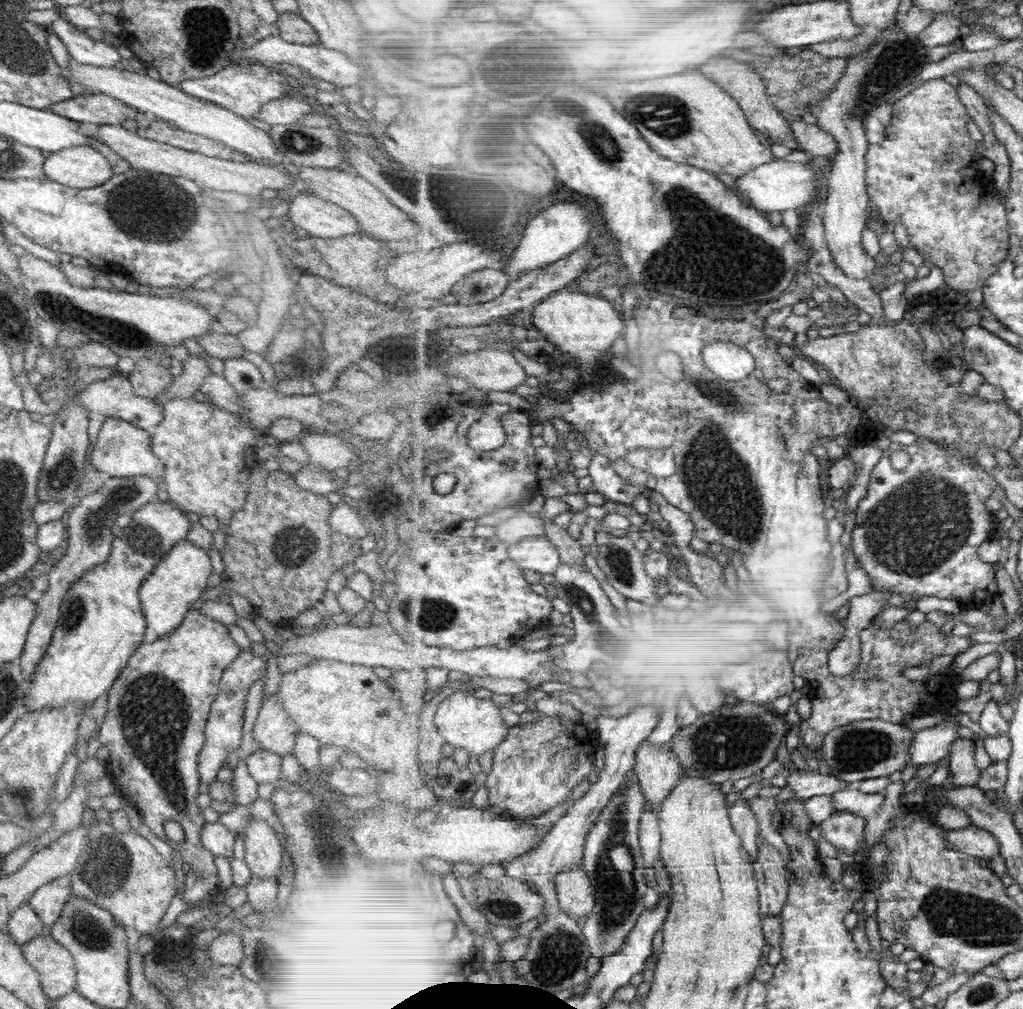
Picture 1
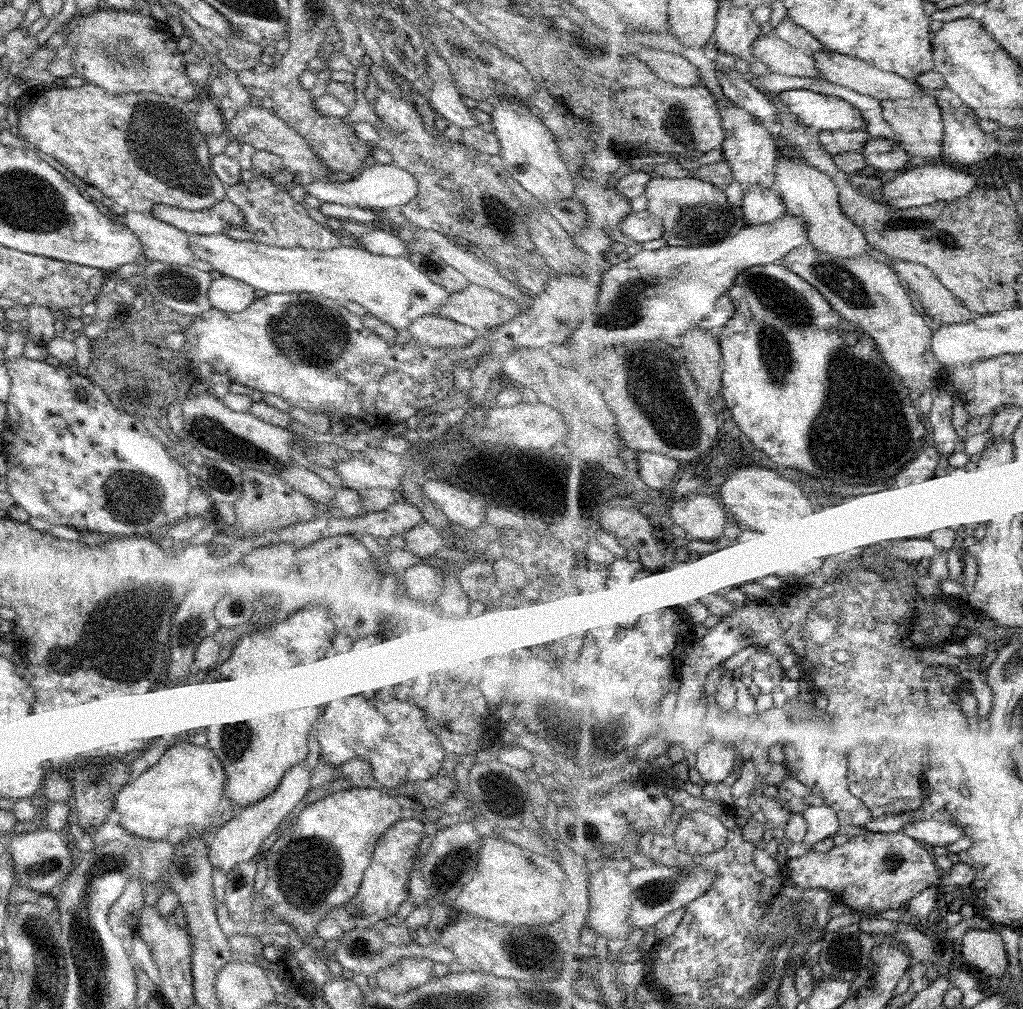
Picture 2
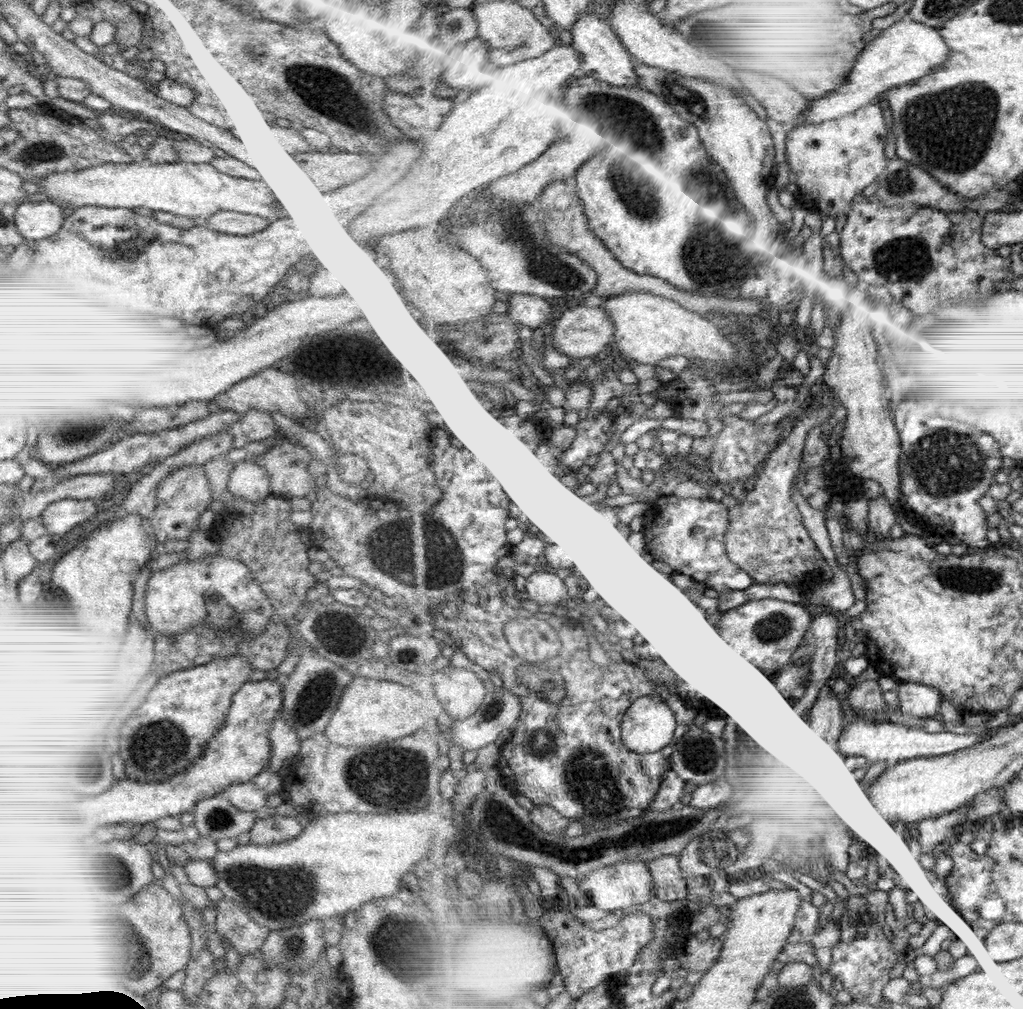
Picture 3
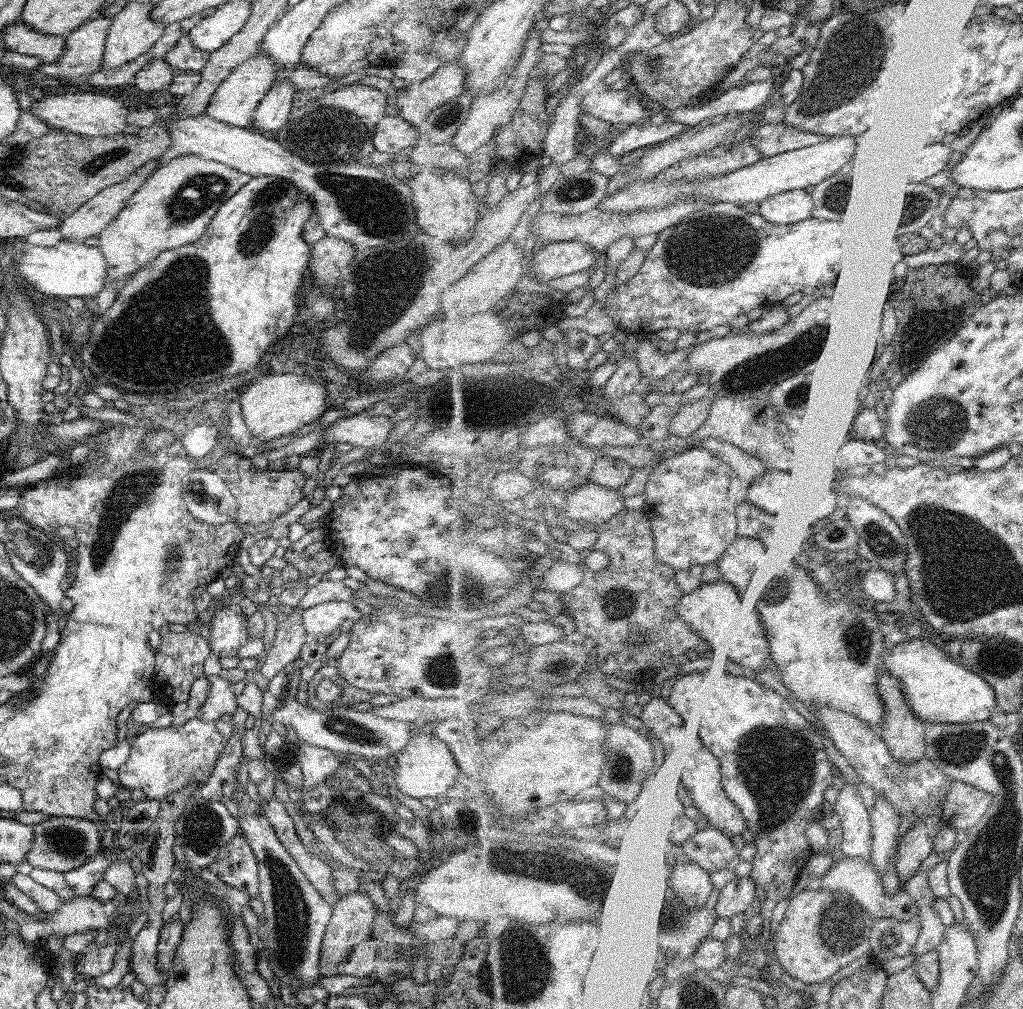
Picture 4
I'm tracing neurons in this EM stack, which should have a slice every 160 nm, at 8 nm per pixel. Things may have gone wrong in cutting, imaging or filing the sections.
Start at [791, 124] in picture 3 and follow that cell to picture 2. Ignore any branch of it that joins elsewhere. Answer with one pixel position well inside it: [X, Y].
[941, 303]

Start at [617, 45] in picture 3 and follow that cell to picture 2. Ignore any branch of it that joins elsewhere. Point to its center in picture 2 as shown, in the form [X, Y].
[761, 206]

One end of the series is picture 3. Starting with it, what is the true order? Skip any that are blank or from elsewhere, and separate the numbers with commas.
3, 2, 4, 1

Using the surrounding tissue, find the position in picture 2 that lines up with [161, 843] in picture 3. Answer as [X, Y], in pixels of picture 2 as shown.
[292, 960]

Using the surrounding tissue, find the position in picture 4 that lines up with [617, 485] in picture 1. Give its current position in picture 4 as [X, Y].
[256, 552]

